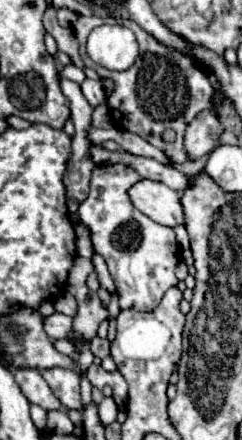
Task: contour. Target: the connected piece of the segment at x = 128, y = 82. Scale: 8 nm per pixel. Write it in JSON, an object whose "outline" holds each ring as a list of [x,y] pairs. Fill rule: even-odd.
{"outline":[[[124,20],[124,26],[128,26],[136,34],[136,40],[140,46],[138,58],[134,60],[134,64],[128,70],[112,72],[90,60],[90,56],[86,54],[86,36],[90,34],[90,30],[86,30],[86,28],[80,30],[74,24],[74,36],[78,38],[78,44],[80,44],[80,56],[82,56],[84,68],[92,68],[100,76],[106,76],[114,82],[112,94],[106,102],[108,102],[112,120],[118,128],[128,130],[128,132],[138,134],[140,138],[148,140],[152,146],[160,148],[172,164],[182,164],[182,162],[186,162],[186,150],[182,150],[182,138],[184,138],[186,124],[190,124],[198,112],[202,112],[210,106],[214,88],[210,86],[204,70],[192,58],[178,52],[176,48],[170,48],[170,46],[158,42],[152,34],[142,30],[132,20]],[[166,128],[172,128],[176,132],[176,140],[172,144],[162,140],[162,132]]]}

